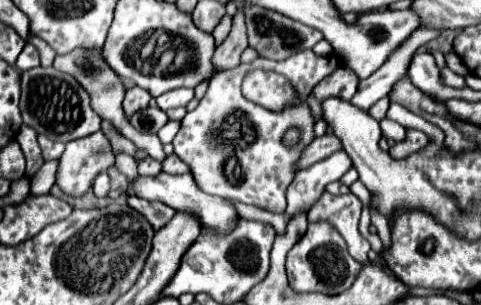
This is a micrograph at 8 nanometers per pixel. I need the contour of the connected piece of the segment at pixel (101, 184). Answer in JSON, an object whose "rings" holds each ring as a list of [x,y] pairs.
{"rings":[[[100,173],[94,181],[94,193],[96,193],[96,197],[106,197],[108,191],[110,191],[110,179],[106,173]]]}

